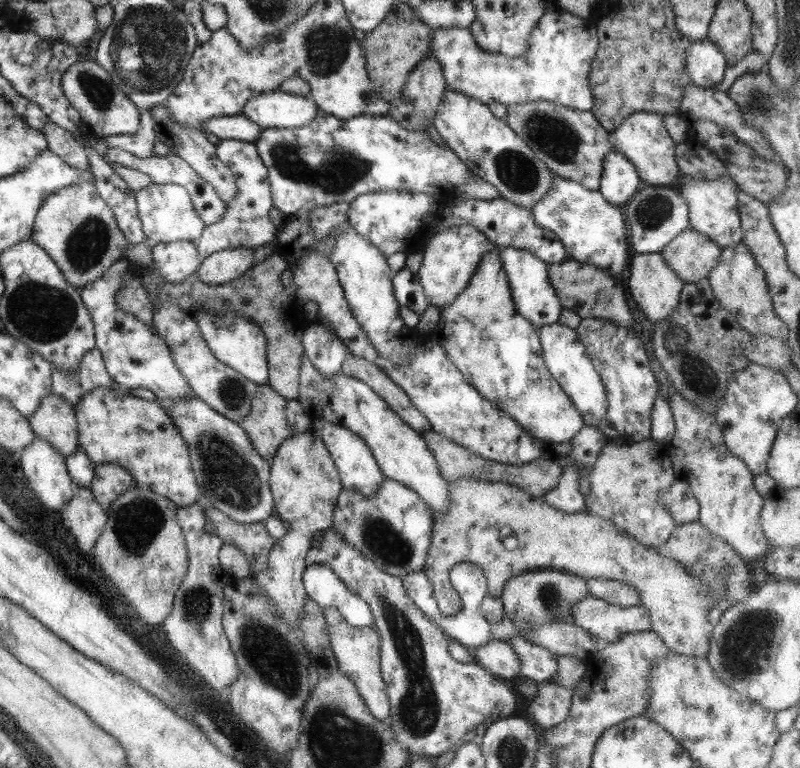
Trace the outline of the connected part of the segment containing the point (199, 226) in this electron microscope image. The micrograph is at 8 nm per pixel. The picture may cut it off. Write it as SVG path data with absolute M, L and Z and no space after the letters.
M150 183L142 190L135 192L137 209L141 217L143 234L152 244L169 244L178 241L196 243L204 232L204 221L195 211L190 195L185 187L176 184Z

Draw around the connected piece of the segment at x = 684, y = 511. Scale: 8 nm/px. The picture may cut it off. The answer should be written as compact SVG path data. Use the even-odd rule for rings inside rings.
M675 480L659 496L675 525L694 523L699 520L699 502L686 481Z

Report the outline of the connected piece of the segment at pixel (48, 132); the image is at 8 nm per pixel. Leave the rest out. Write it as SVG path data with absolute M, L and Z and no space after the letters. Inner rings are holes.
M48 121L41 131L45 134L48 150L57 154L68 165L80 169L83 172L83 178L89 178L89 154L77 135L64 130L52 121Z

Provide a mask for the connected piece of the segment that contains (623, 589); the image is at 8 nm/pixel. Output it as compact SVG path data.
M604 578L587 579L590 594L606 601L614 606L622 608L639 606L640 597L633 586L618 582L617 580L606 580Z

